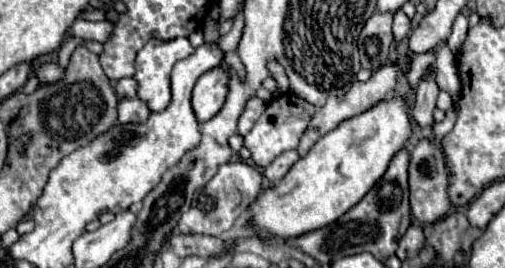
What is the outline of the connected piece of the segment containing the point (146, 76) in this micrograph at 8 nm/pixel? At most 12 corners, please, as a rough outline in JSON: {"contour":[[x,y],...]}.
{"contour":[[186,37],[138,51],[136,95],[150,111],[170,103],[170,71],[194,53]]}

